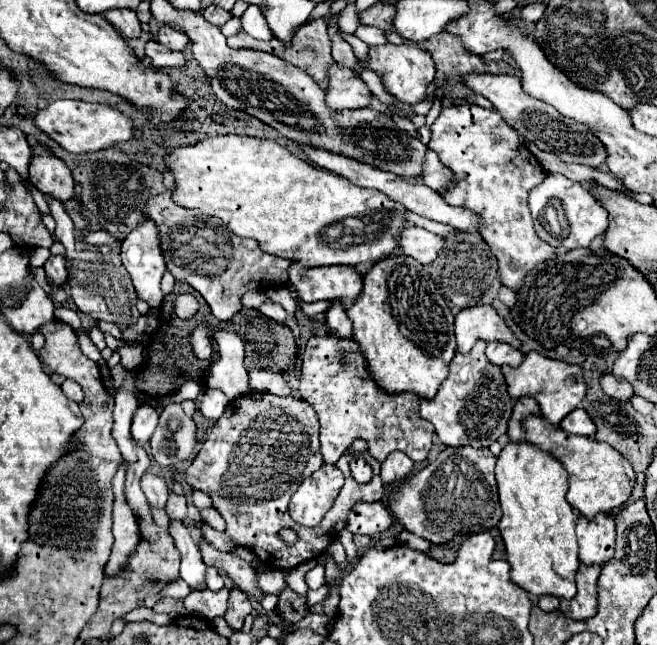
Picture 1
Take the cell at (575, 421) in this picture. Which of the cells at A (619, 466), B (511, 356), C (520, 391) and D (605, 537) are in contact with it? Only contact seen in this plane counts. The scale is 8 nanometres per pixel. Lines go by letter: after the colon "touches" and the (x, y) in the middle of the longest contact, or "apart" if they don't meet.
A: touches (574, 434)
B: apart
C: touches (567, 415)
D: apart

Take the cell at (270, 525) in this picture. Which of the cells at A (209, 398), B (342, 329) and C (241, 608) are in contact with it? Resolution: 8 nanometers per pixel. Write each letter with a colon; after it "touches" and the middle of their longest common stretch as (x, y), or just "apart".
A: touches (223, 411)
B: apart
C: apart

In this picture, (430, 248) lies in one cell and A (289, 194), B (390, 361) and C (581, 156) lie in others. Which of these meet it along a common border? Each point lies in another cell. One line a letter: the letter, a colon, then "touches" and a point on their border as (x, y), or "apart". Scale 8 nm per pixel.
A: touches (399, 233)
B: touches (415, 260)
C: apart

